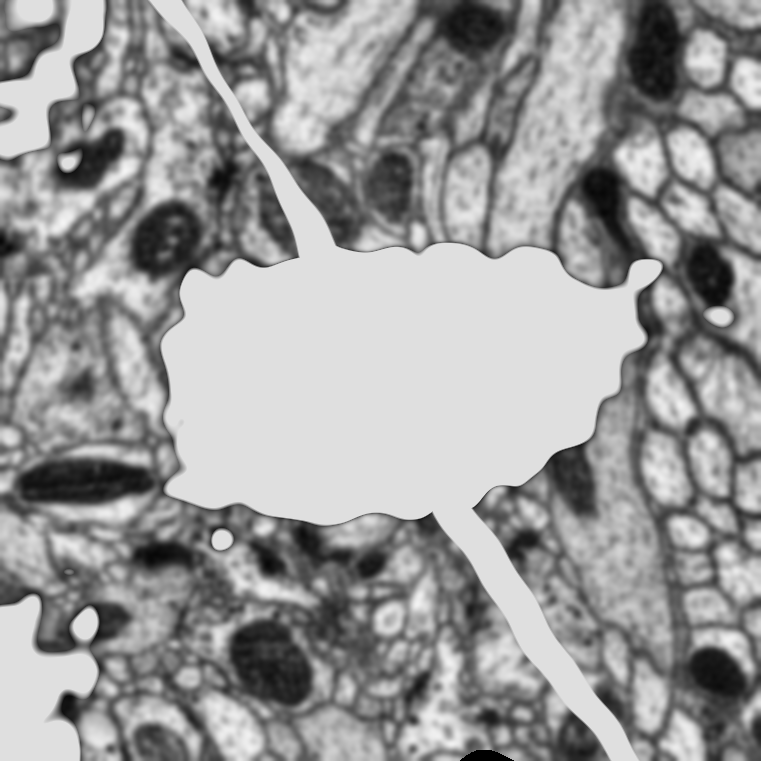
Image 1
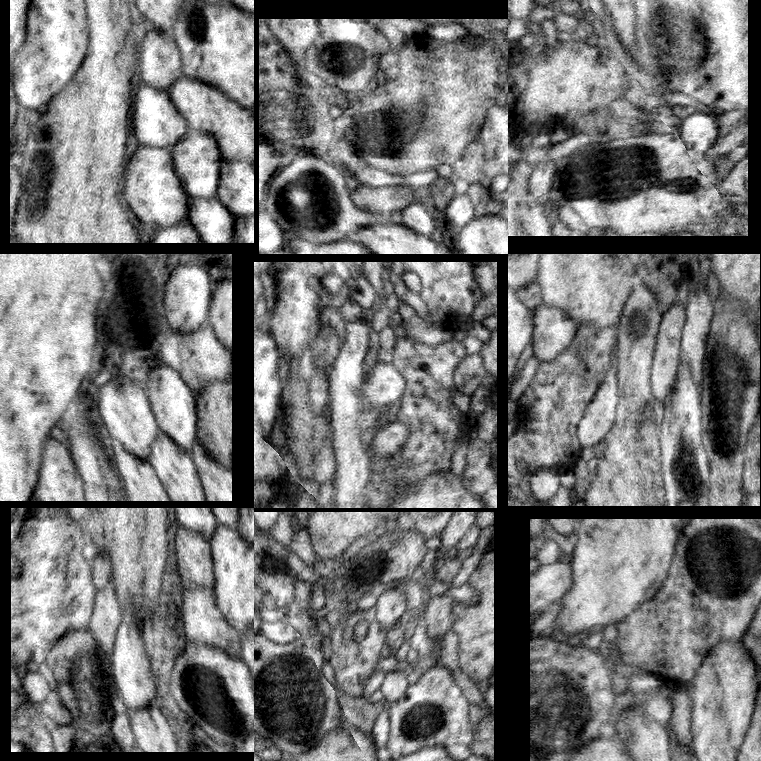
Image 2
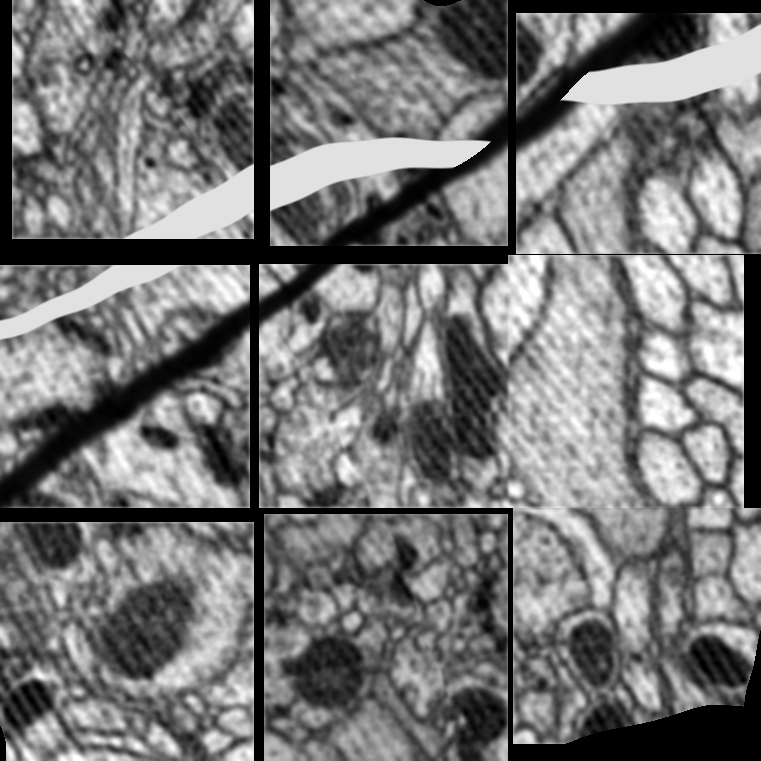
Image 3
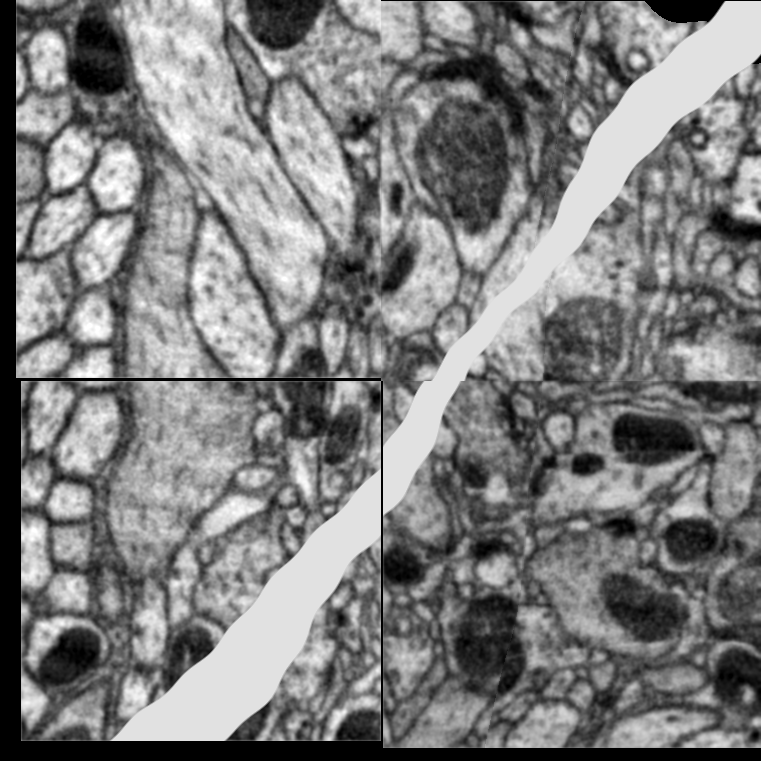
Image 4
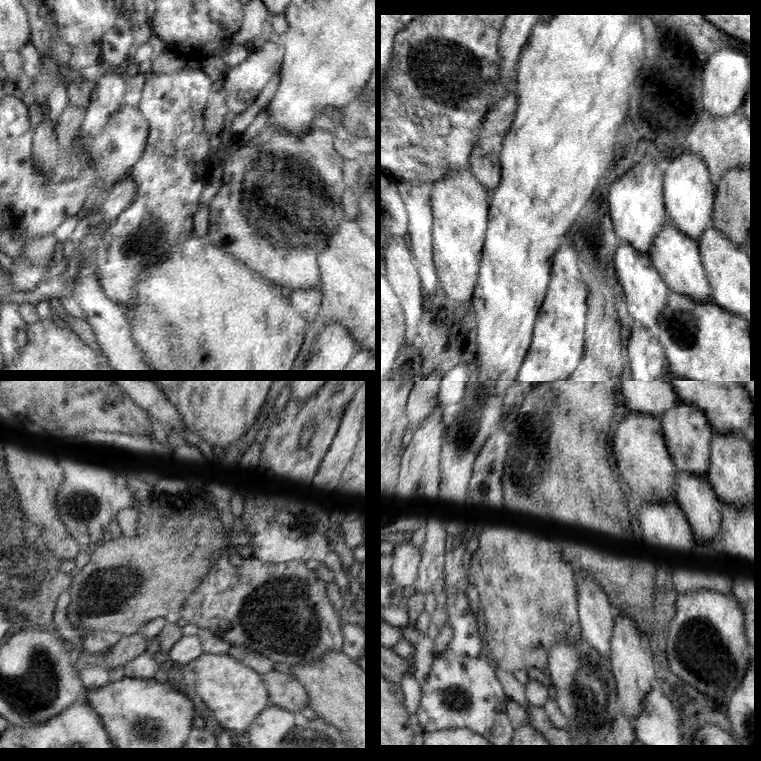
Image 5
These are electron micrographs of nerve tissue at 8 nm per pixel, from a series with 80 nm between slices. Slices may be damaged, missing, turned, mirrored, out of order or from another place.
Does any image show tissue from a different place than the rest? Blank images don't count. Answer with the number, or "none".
none

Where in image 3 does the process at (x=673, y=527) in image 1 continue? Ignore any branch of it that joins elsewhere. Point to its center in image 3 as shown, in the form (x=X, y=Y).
(x=704, y=512)

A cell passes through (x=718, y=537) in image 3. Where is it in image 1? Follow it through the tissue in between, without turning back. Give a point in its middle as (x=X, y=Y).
(x=694, y=568)

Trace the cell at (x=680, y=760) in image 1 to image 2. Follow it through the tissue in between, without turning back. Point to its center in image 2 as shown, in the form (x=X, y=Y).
(x=153, y=736)

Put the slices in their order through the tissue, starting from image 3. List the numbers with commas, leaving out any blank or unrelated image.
3, 4, 2, 5, 1

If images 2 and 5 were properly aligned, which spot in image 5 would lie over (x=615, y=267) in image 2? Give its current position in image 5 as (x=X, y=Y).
(x=394, y=310)

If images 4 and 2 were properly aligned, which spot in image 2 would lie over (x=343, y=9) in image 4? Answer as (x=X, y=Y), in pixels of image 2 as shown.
(x=664, y=573)

